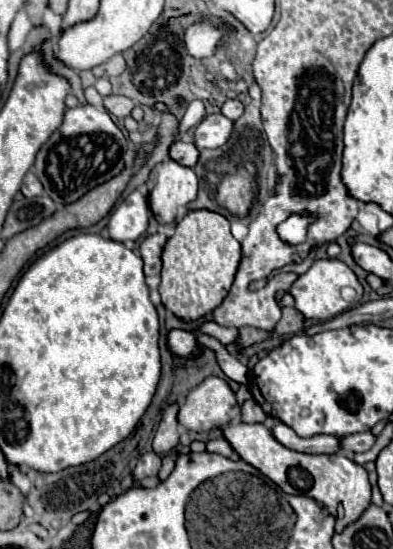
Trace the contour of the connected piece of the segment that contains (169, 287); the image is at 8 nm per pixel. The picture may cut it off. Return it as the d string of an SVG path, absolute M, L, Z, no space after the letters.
M208 209L188 211L184 219L176 223L176 233L162 251L160 297L164 307L184 321L208 315L228 295L240 257L240 243L232 237L230 221L224 215Z

